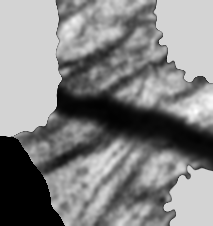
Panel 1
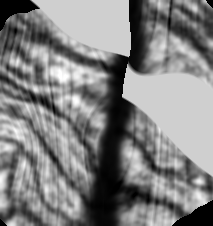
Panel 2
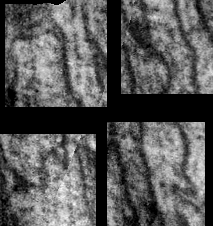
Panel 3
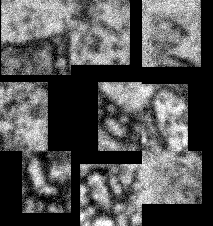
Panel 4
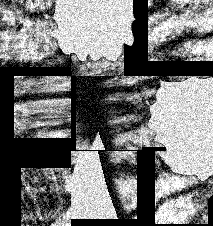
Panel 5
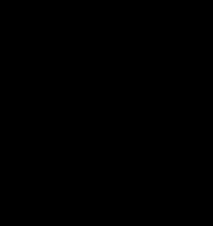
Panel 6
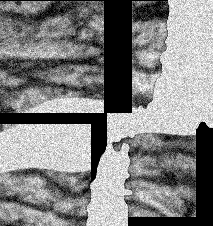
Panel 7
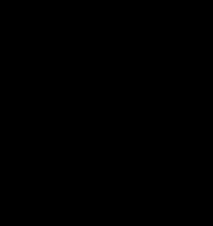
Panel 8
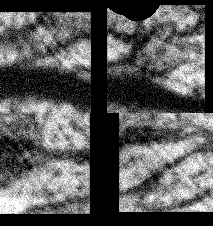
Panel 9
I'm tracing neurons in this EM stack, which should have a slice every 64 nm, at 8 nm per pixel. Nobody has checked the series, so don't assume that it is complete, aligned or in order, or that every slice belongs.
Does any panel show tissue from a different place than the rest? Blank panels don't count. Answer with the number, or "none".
4

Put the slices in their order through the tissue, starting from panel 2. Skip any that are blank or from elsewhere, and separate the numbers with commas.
2, 3, 7, 9, 5, 1

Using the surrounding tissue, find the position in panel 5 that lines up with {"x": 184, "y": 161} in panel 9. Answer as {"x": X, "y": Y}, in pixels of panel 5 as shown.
{"x": 159, "y": 203}

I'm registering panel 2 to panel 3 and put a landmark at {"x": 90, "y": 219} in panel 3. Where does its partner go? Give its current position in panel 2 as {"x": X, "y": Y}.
{"x": 57, "y": 47}

